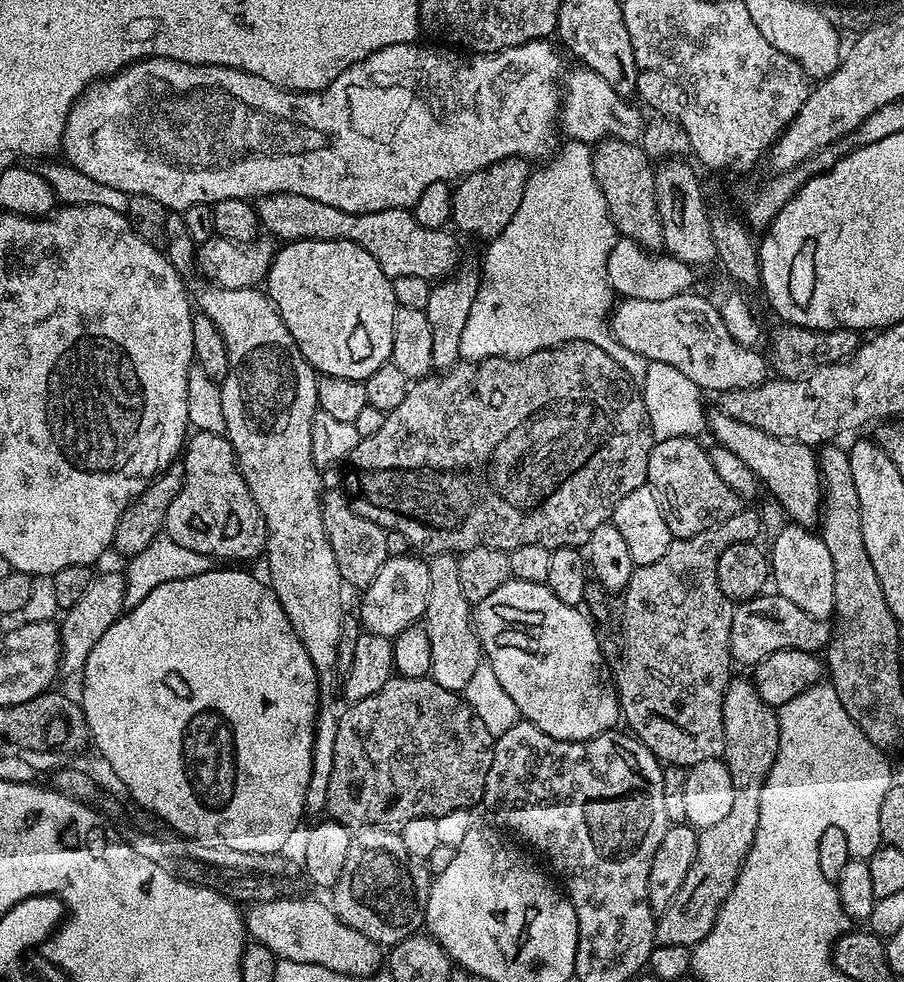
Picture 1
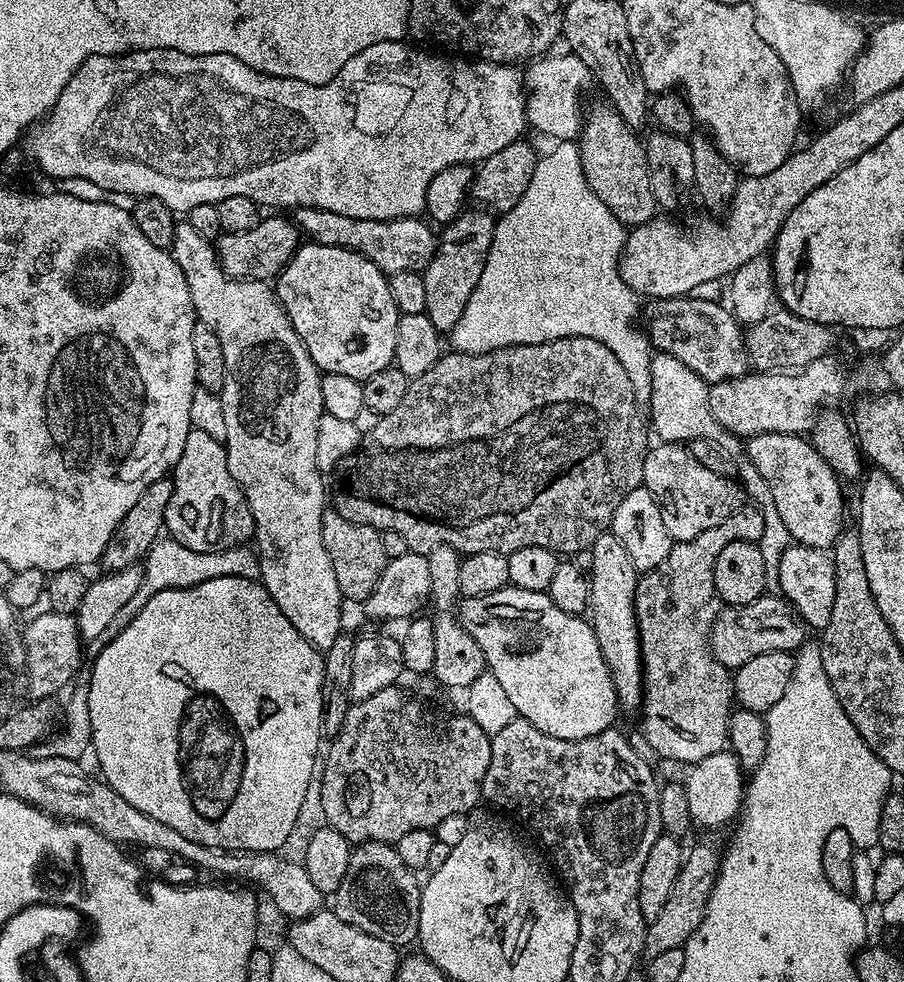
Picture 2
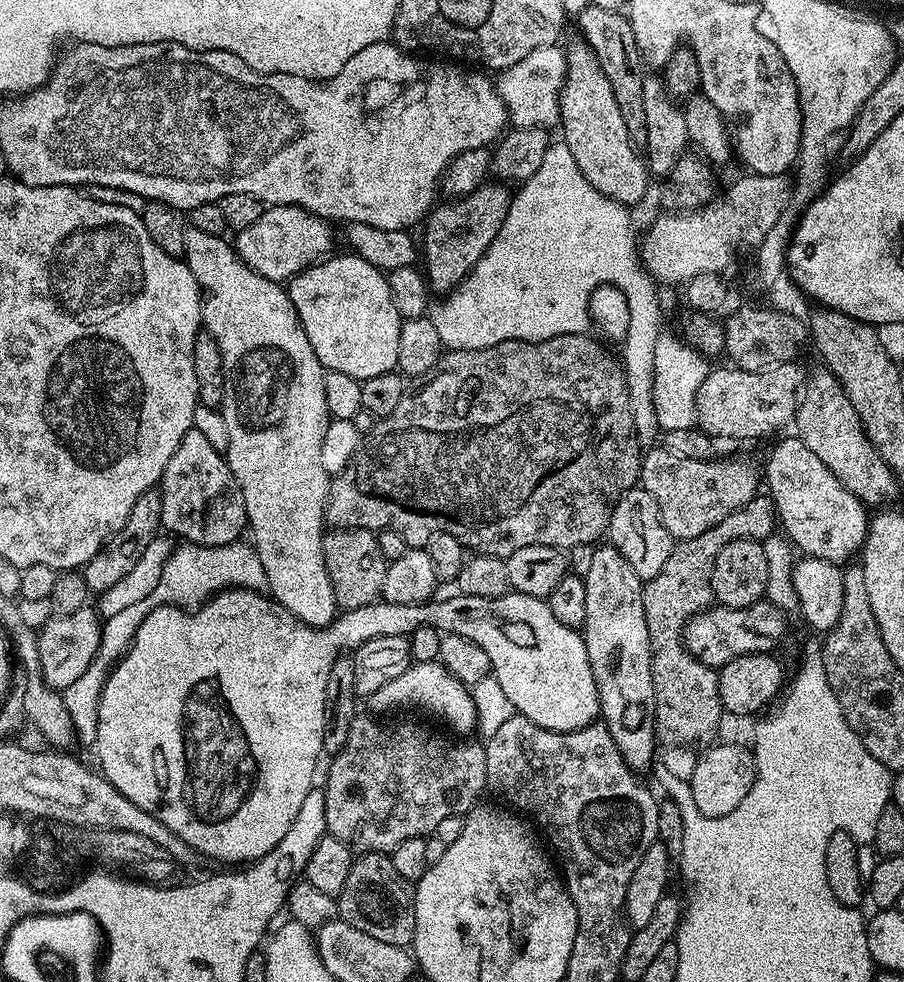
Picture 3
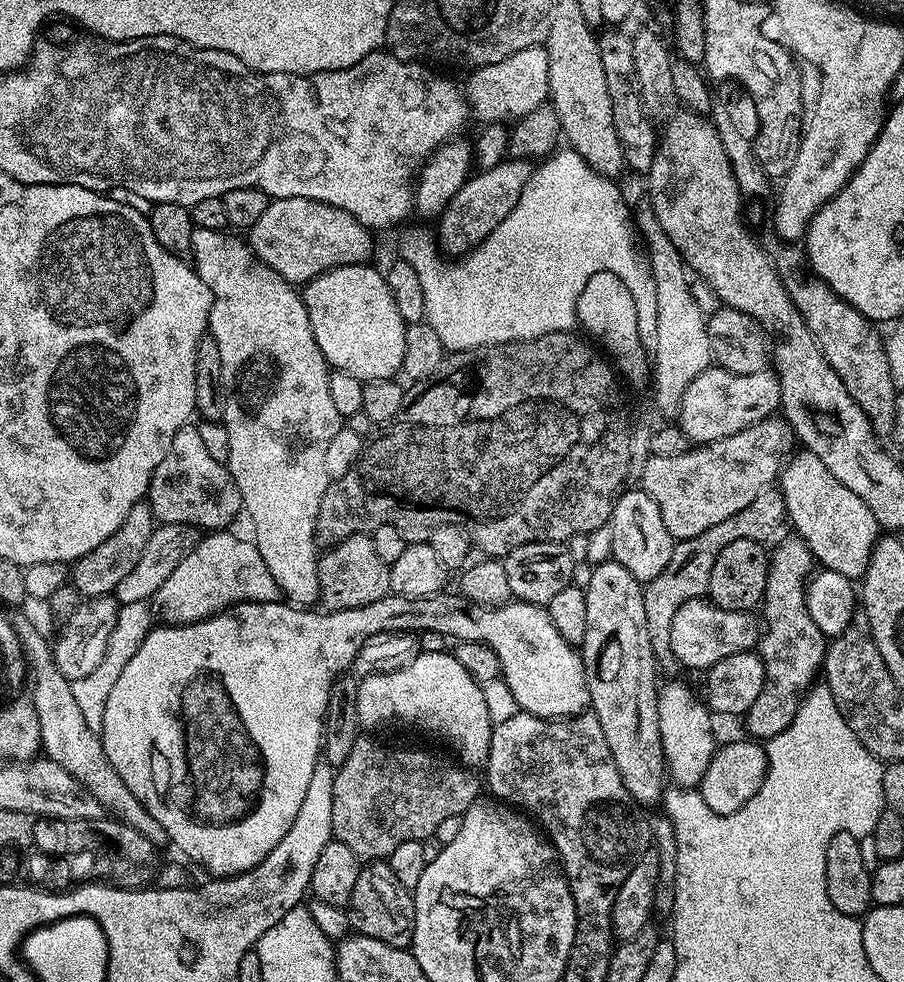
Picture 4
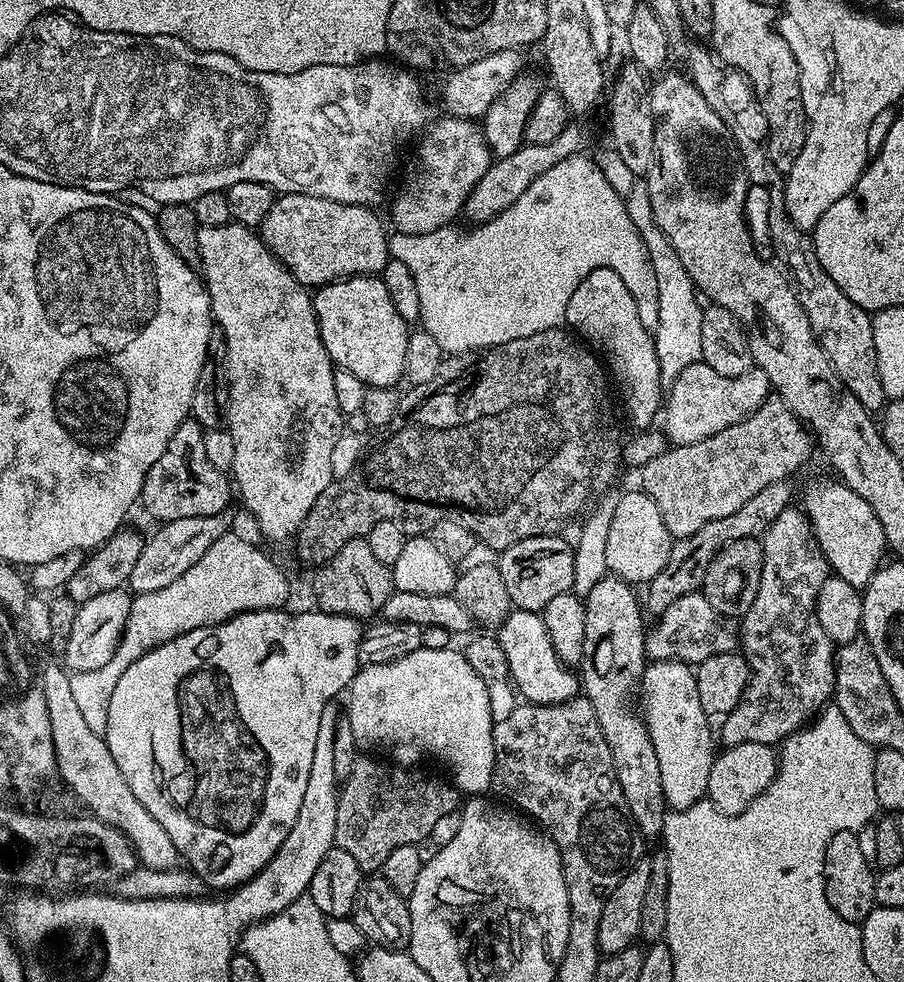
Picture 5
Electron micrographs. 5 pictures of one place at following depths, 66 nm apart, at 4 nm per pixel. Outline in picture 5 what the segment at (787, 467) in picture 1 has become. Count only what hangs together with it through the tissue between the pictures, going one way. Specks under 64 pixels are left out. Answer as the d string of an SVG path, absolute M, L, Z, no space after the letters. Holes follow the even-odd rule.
M831 479L810 481L804 488L802 508L812 524L812 533L822 554L828 559L829 569L850 582L850 586L863 590L886 560L884 552L888 543L882 522L878 522L878 514L870 510L870 502L858 498L858 494L839 479Z

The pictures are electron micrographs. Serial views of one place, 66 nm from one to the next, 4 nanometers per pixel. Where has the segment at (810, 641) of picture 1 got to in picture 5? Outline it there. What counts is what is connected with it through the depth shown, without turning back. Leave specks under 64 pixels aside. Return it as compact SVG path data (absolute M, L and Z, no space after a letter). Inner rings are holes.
M691 592L665 612L659 613L656 625L647 629L644 638L644 655L652 660L681 660L686 665L702 663L710 654L737 651L738 624L733 617L723 616L700 592Z

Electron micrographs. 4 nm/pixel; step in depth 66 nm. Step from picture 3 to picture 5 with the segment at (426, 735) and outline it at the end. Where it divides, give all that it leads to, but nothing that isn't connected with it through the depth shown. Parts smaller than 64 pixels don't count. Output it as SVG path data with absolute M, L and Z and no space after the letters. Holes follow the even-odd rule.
M357 755L354 770L343 777L338 788L338 818L334 818L335 847L346 850L346 854L354 857L354 862L358 862L361 873L364 874L383 869L386 857L392 851L398 850L398 846L415 845L420 839L431 836L438 818L442 818L442 814L457 811L462 804L461 793L447 779L435 780L432 776L423 776L416 772L420 770L413 770L387 759L371 760L368 756L371 755Z

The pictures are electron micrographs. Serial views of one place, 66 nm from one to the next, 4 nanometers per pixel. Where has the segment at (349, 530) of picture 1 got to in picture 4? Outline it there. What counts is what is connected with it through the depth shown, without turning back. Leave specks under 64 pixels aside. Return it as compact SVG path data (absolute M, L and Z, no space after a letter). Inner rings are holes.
M356 532L350 538L331 545L325 552L328 553L325 556L323 553L316 562L320 583L319 603L325 609L337 612L354 610L358 606L370 606L370 602L378 602L378 598L392 592L392 569L386 562L382 562L382 558L374 550L371 535Z

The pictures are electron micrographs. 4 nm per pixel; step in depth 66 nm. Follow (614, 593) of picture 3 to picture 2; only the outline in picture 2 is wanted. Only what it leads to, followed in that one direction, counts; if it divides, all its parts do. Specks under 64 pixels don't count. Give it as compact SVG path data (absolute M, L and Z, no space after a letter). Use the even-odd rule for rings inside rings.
M612 531L602 533L592 543L594 566L590 573L590 623L598 638L598 646L602 650L602 658L610 670L610 678L614 682L616 698L621 709L641 707L644 699L644 659L640 656L640 626L636 621L636 582L638 573L634 562L630 562L630 553L618 542Z

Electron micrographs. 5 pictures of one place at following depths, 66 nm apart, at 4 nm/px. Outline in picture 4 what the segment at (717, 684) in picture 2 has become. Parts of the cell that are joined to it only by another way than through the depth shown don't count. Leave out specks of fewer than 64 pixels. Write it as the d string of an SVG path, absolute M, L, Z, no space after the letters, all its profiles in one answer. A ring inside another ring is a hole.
M770 487L762 494L758 494L758 498L754 498L754 502L746 506L746 510L738 510L738 514L726 518L726 522L718 522L718 526L710 526L710 530L702 530L702 534L694 538L673 543L670 562L666 562L666 570L662 570L658 578L644 584L648 633L652 652L657 661L673 659L670 650L670 626L674 622L674 614L678 614L678 610L686 602L708 596L710 570L714 570L714 561L718 559L718 554L722 554L722 550L730 546L730 542L739 540L758 542L765 546L775 545L785 531L783 528L786 528L787 515L782 494L775 487Z

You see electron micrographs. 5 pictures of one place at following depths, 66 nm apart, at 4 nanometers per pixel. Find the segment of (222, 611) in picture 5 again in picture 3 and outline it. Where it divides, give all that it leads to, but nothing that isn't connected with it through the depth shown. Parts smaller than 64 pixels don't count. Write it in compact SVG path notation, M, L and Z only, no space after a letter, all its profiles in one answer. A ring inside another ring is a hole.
M184 542L173 547L166 566L162 566L162 574L154 590L150 590L150 594L146 594L142 602L133 602L132 605L126 606L126 610L118 610L118 614L107 617L103 621L98 650L90 666L86 666L86 671L71 686L62 689L66 711L70 714L72 731L77 741L81 740L88 746L95 745L98 734L98 706L104 683L108 681L112 668L128 651L133 638L138 634L138 626L142 626L146 614L150 614L155 608L161 608L163 604L199 606L215 596L217 592L225 592L227 588L268 592L266 566L262 566L262 558L258 558L255 547L251 543L237 542L224 546L202 546Z

